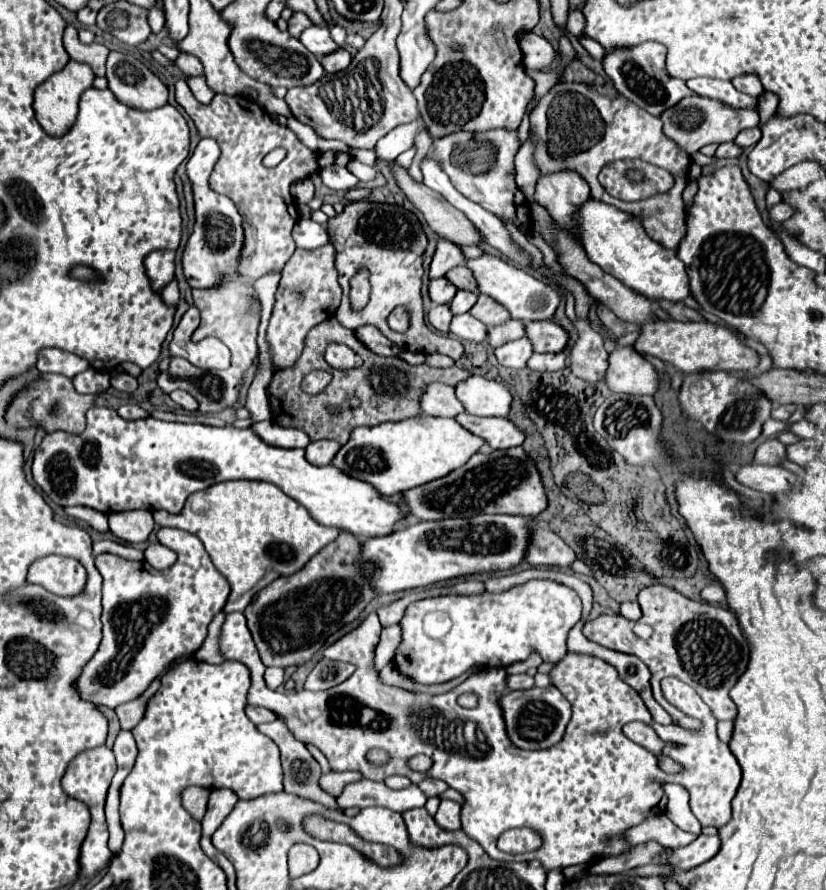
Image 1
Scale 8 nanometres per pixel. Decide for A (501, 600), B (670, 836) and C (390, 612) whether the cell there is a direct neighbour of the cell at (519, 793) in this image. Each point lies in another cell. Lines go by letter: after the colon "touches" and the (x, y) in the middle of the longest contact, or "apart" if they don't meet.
A: touches (493, 666)
B: touches (638, 824)
C: touches (379, 619)

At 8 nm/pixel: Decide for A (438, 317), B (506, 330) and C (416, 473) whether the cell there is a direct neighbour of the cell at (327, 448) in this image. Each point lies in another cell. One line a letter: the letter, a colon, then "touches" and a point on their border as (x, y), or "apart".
A: apart
B: apart
C: touches (335, 454)

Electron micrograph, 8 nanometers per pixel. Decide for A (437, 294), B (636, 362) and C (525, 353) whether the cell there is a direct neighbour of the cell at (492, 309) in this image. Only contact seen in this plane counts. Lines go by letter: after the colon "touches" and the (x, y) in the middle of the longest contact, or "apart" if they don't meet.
A: apart
B: apart
C: apart

